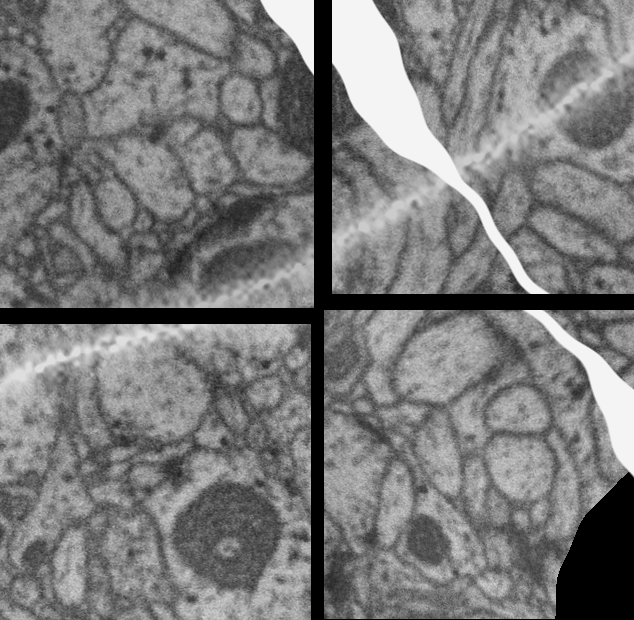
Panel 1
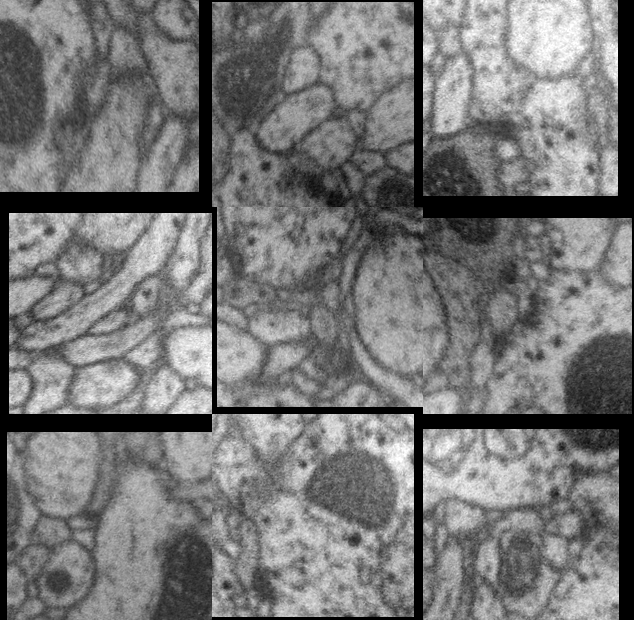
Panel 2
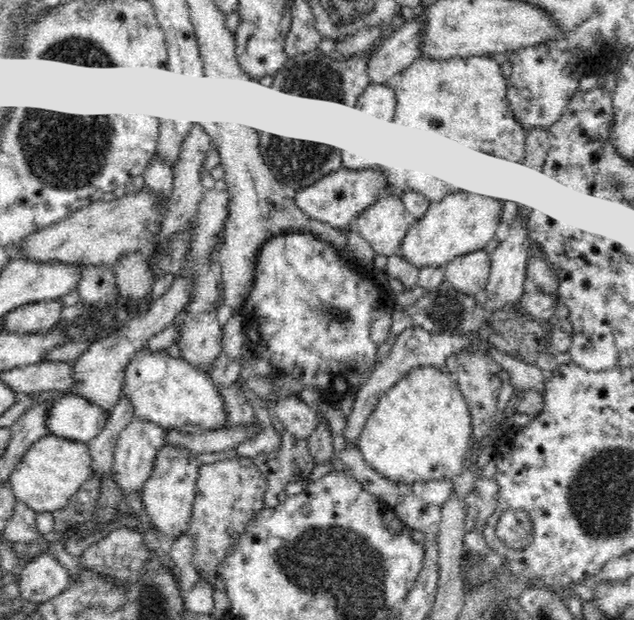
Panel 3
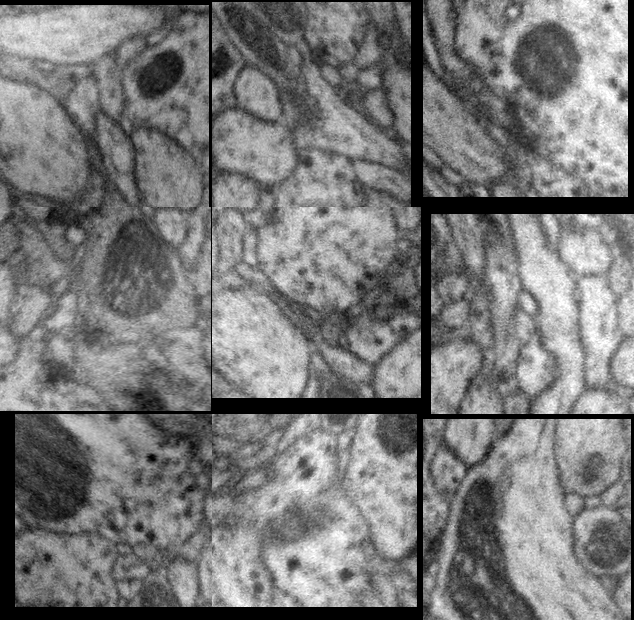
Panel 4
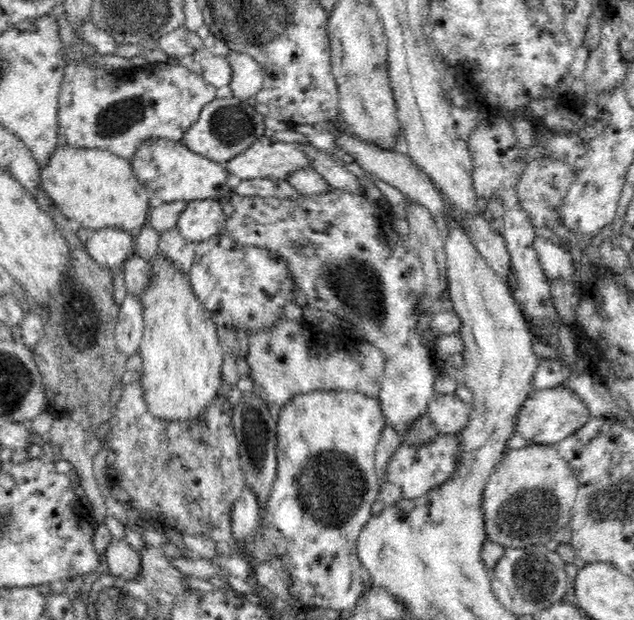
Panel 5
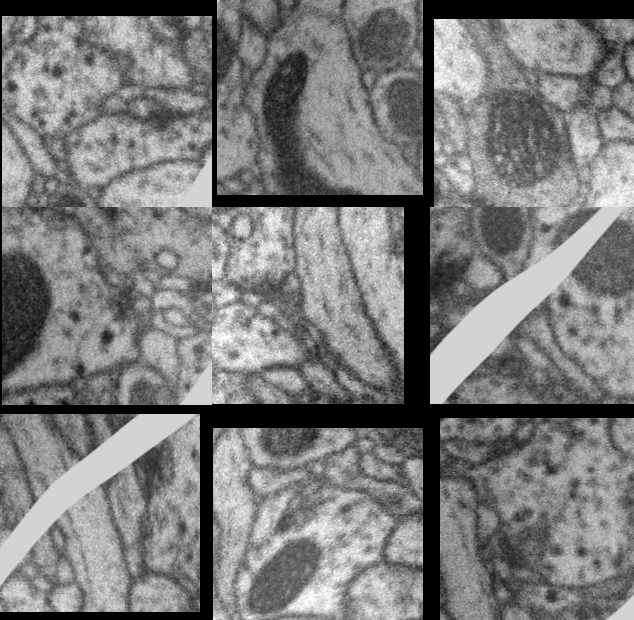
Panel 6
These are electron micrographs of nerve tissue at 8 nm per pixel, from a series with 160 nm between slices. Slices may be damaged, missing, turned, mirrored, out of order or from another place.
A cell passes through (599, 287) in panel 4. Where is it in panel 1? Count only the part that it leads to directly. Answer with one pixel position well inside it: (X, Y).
(564, 521)

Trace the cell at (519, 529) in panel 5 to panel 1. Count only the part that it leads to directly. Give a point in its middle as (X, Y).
(522, 468)

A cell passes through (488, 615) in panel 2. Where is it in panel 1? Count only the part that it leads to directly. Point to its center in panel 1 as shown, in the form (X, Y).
(69, 569)

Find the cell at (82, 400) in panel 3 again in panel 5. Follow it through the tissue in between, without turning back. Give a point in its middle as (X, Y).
(451, 415)

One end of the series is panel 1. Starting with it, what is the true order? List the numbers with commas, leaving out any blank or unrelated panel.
1, 3, 2, 4, 6, 5

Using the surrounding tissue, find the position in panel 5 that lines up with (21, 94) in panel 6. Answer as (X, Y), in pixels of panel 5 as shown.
(222, 294)

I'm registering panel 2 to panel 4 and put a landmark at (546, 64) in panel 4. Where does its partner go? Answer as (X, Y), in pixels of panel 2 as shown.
(5, 69)

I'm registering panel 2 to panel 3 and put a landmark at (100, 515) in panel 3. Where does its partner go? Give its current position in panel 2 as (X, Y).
(116, 504)

